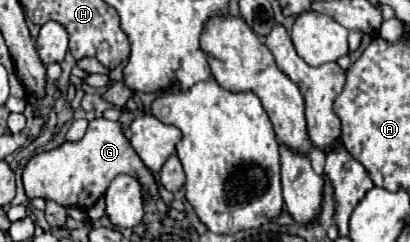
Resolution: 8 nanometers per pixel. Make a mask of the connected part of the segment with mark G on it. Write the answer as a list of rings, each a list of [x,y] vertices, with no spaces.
[[[94,119],[88,125],[86,135],[76,141],[64,141],[60,147],[34,155],[24,171],[22,171],[22,183],[28,199],[48,199],[62,207],[78,207],[82,211],[88,211],[108,189],[110,181],[116,175],[130,175],[136,177],[142,185],[144,203],[156,203],[158,201],[158,185],[152,173],[146,169],[146,165],[140,161],[140,157],[134,153],[128,137],[122,133],[122,123],[118,121],[106,121],[106,119]]]

